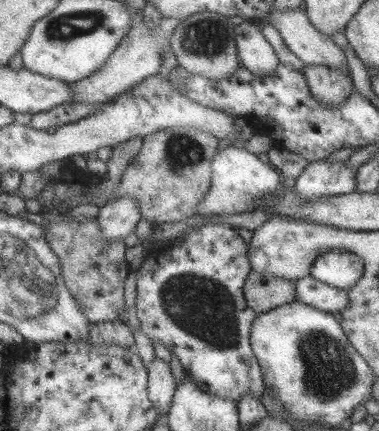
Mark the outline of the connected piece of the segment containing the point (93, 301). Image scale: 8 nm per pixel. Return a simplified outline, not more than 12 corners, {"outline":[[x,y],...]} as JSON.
{"outline":[[96,219],[43,230],[90,323],[119,321],[131,272],[124,239]]}

